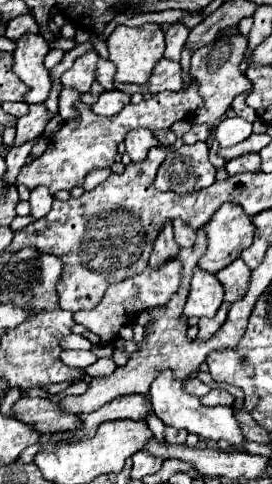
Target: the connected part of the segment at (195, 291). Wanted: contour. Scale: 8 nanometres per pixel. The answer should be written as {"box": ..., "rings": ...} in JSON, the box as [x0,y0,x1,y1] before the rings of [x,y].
{"box":[183,268,223,318],"rings":[[[201,268],[193,270],[191,276],[191,290],[183,308],[183,316],[191,318],[203,318],[203,316],[213,316],[223,302],[223,286],[213,274],[203,272]]]}

